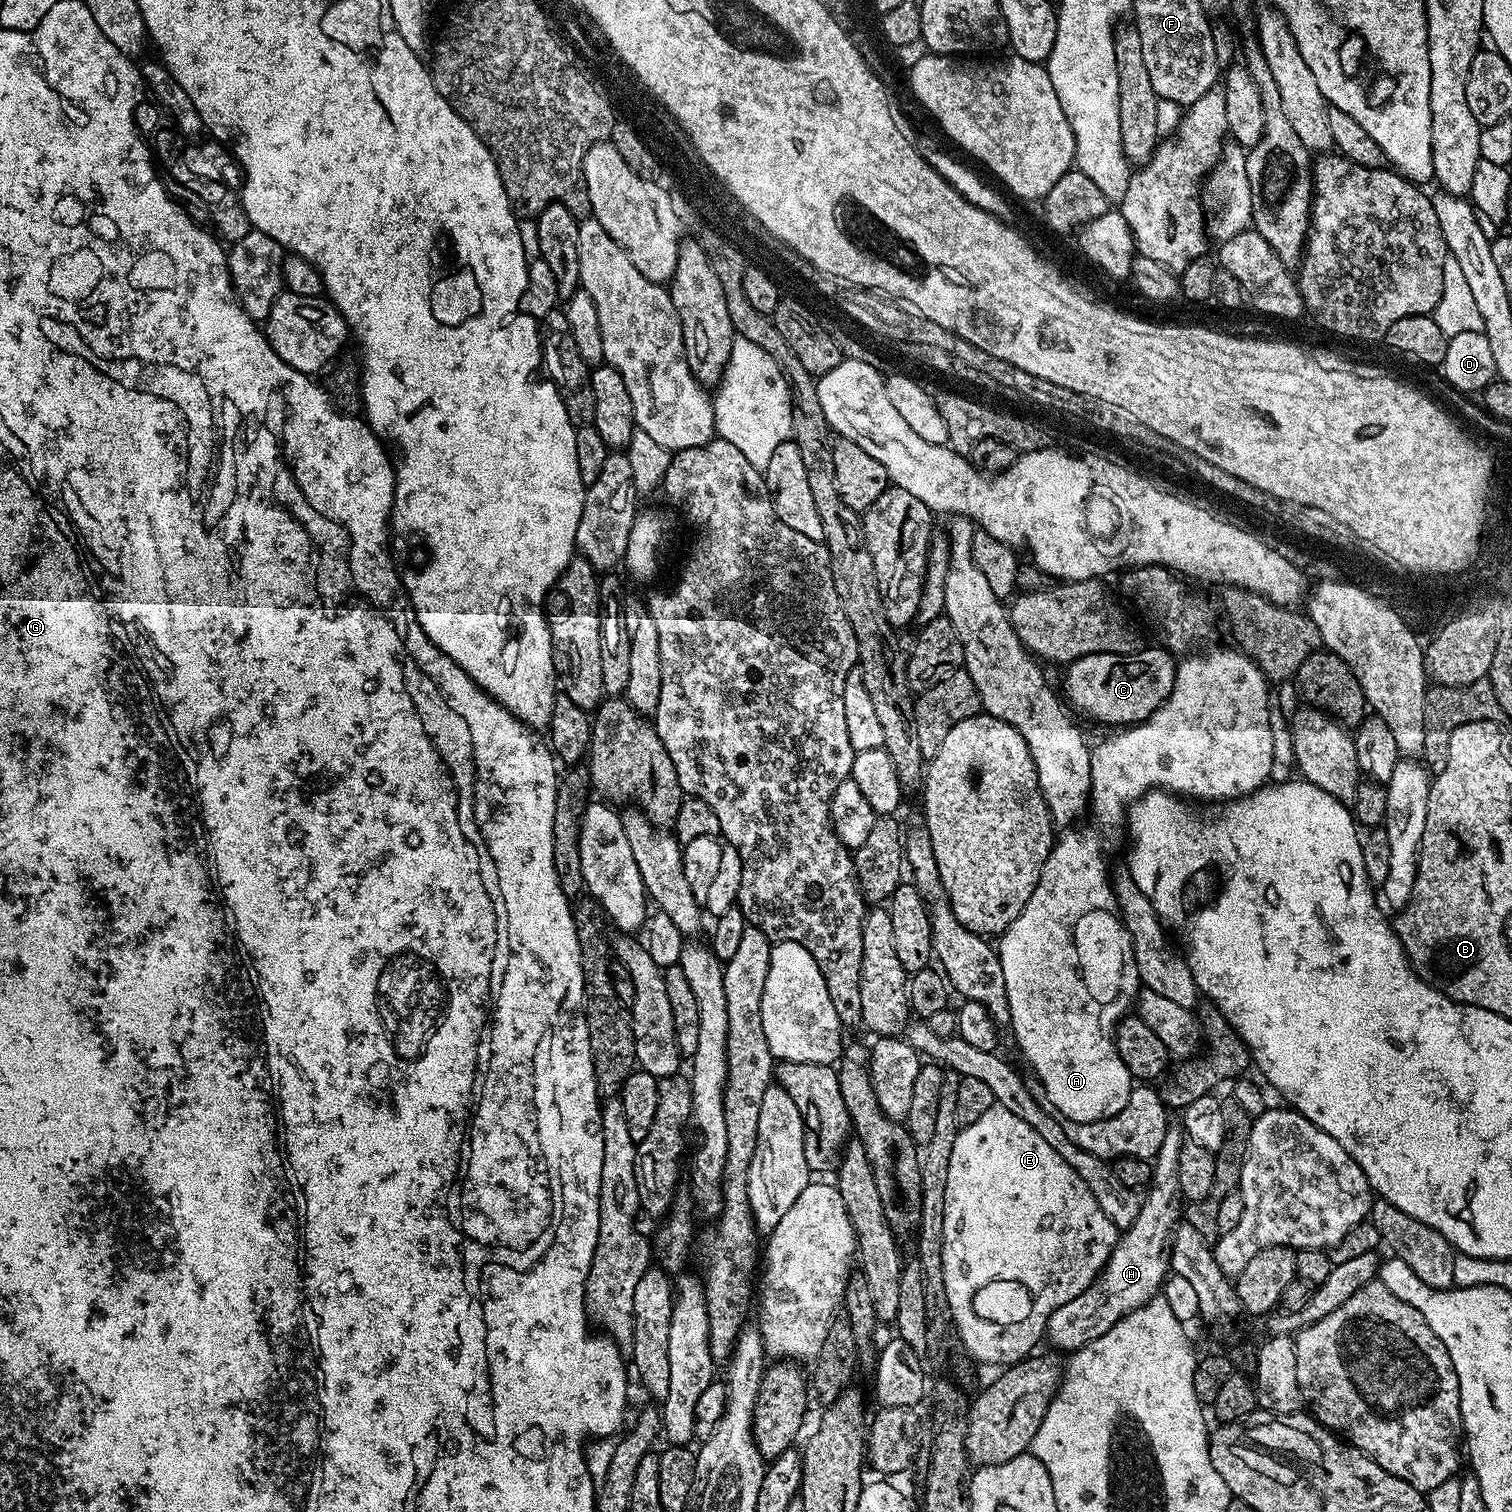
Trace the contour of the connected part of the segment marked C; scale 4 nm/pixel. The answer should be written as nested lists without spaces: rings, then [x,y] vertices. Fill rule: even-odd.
[[[1144,646],[1131,656],[1103,652],[1073,660],[1067,665],[1065,672],[1068,673],[1064,676],[1067,703],[1080,712],[1089,712],[1104,724],[1131,726],[1140,723],[1151,712],[1162,707],[1176,681],[1177,661],[1172,660],[1171,651],[1160,648]]]

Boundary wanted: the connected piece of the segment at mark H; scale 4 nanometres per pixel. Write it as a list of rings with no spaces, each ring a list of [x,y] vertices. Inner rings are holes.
[[[1169,1127],[1166,1138],[1162,1138],[1162,1150],[1158,1150],[1155,1161],[1152,1164],[1152,1185],[1147,1189],[1143,1197],[1140,1211],[1136,1214],[1136,1220],[1130,1227],[1123,1229],[1122,1235],[1112,1251],[1110,1258],[1104,1263],[1100,1275],[1092,1281],[1092,1284],[1078,1298],[1066,1302],[1066,1306],[1058,1306],[1054,1314],[1050,1314],[1046,1329],[1046,1340],[1049,1340],[1056,1349],[1064,1354],[1072,1354],[1081,1348],[1085,1348],[1094,1338],[1102,1338],[1106,1330],[1110,1330],[1122,1318],[1126,1318],[1134,1310],[1144,1307],[1152,1301],[1152,1297],[1163,1289],[1166,1277],[1170,1272],[1169,1248],[1172,1233],[1176,1231],[1182,1220],[1182,1197],[1180,1183],[1178,1182],[1178,1154],[1182,1150],[1186,1137],[1179,1127]]]

